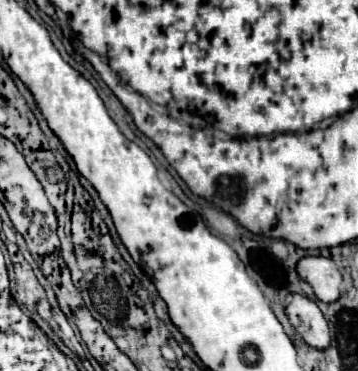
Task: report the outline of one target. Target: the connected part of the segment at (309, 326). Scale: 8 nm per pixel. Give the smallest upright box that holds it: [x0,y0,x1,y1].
[285,294,329,350]

